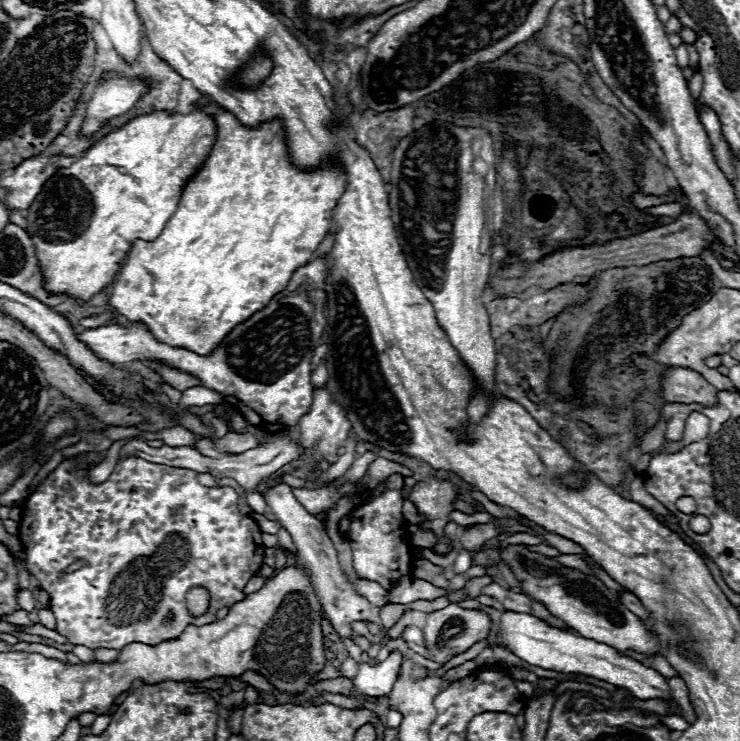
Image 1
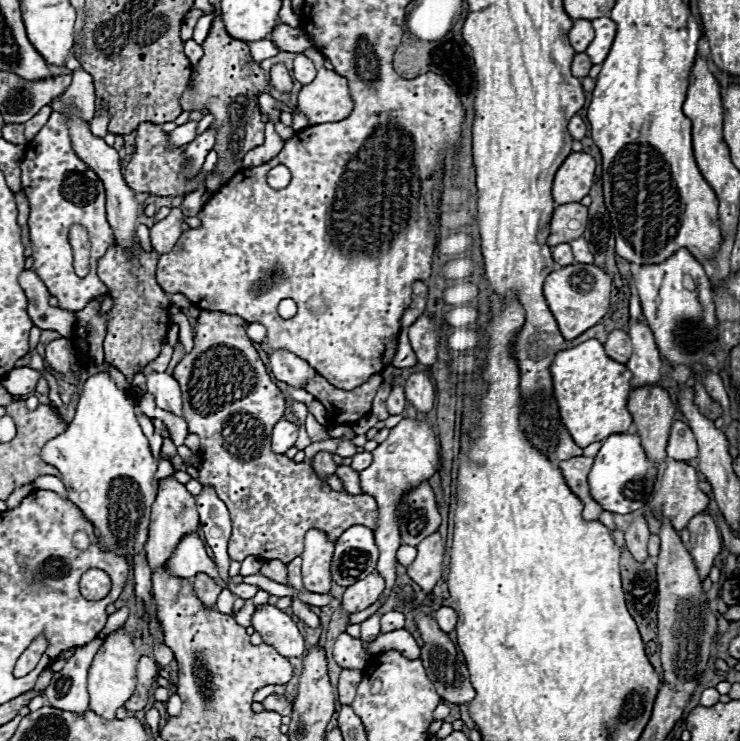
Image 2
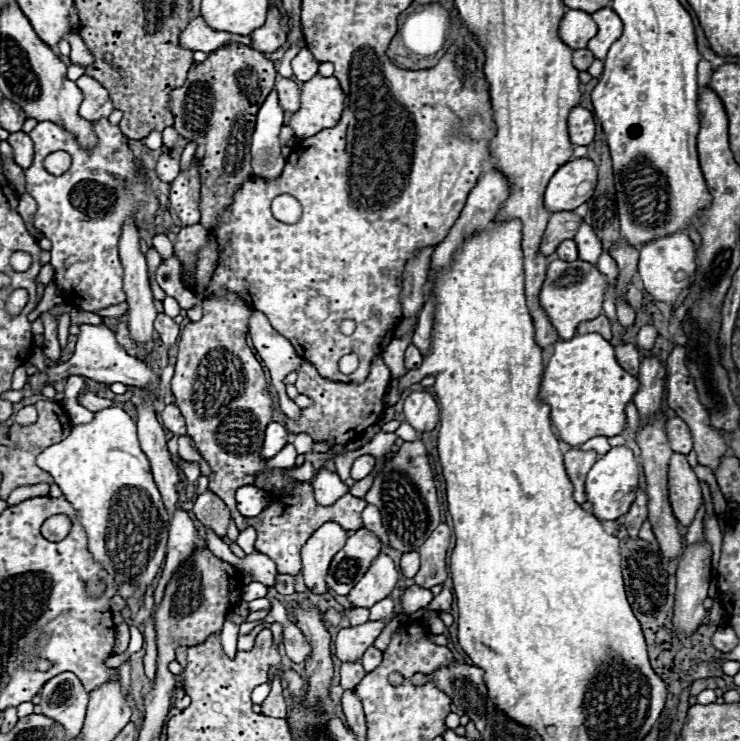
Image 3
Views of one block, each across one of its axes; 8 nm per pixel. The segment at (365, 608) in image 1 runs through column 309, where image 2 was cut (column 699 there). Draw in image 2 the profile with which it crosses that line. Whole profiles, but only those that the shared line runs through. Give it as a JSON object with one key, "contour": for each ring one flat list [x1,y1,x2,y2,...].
{"contour":[[704,512,694,514,690,518,688,530,690,530,690,546,692,546,690,554,696,562,700,578,704,580,708,576,710,568,712,568,712,562,714,562,716,554,722,548,722,540,718,536,714,520]]}

